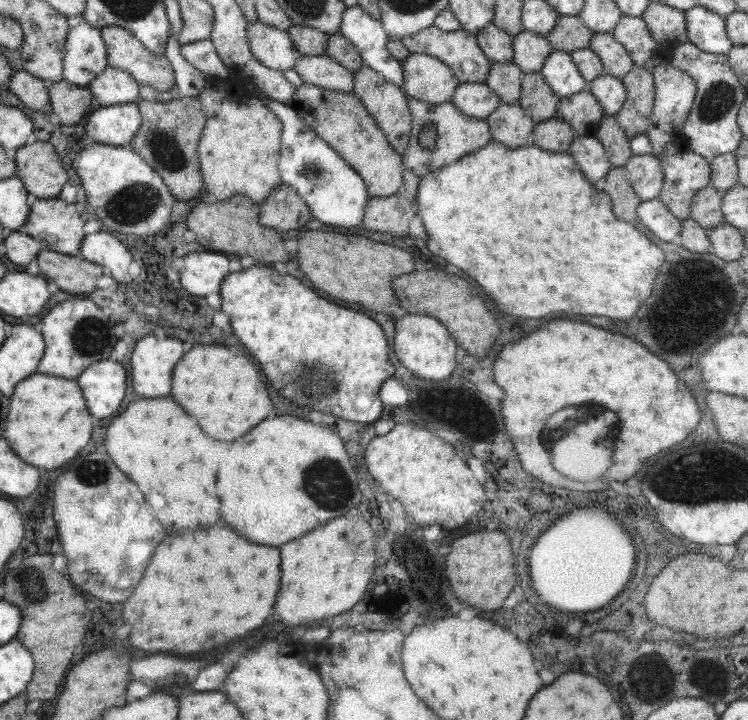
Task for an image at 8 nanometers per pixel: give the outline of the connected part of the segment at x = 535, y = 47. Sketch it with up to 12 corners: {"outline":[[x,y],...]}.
{"outline":[[523,30],[512,37],[512,62],[540,71],[551,51],[546,37]]}

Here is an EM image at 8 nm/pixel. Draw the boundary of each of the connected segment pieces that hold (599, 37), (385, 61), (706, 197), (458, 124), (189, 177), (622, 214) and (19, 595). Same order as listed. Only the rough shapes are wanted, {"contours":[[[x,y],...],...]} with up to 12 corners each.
{"contours":[[[593,33],[588,47],[604,74],[621,80],[633,68],[612,33]],[[346,7],[338,33],[363,65],[401,87],[401,63],[388,54],[380,21]],[[709,183],[693,195],[689,217],[706,230],[724,221],[721,192]],[[407,98],[402,168],[417,178],[492,140],[451,102]],[[191,97],[137,98],[128,147],[174,199],[204,186],[196,150],[206,121]],[[623,167],[607,171],[602,191],[619,220],[637,220],[641,200]],[[51,556],[3,576],[34,662],[27,701],[50,700],[91,612]]]}

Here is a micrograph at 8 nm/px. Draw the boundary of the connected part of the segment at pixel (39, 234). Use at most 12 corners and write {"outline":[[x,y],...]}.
{"outline":[[59,198],[36,199],[16,231],[74,256],[83,215]]}

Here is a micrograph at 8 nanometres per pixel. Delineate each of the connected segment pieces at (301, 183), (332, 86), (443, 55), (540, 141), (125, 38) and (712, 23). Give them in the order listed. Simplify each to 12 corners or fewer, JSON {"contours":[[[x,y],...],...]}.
{"contours":[[[288,104],[277,170],[311,218],[357,226],[363,179]],[[326,55],[301,56],[305,84],[352,92],[353,72]],[[431,25],[398,41],[451,69],[460,83],[483,83],[491,61],[475,34]],[[556,116],[534,123],[531,144],[565,153],[577,136]],[[105,26],[107,66],[157,92],[174,86],[171,63],[129,31]],[[695,5],[684,11],[687,40],[701,52],[732,47],[724,17]]]}

